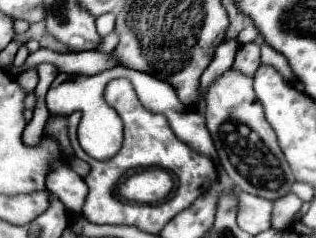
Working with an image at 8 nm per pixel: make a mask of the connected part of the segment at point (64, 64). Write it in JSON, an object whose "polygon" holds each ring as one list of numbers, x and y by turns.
{"polygon":[[40,48,36,52,32,52,22,70,28,70,28,68,34,68,42,62,50,62,54,64,60,72,70,72,70,74,96,74,96,72,102,72,106,68,114,68,116,62,112,62,114,58,110,54,104,54,104,52,68,52,68,54,58,54,58,52,52,52,52,50,46,50,46,48]]}

